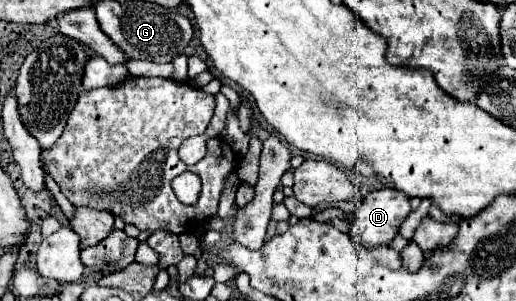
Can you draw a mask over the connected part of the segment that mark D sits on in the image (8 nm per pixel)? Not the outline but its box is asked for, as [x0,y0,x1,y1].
[350,188,410,246]

